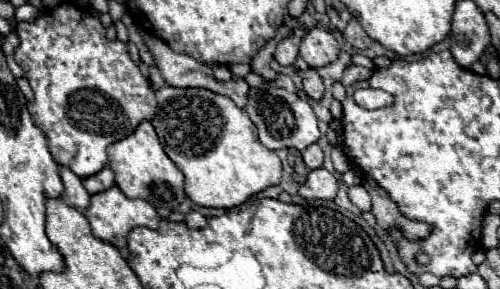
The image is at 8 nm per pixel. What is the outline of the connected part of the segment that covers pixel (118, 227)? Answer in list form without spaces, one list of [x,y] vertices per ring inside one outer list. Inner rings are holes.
[[[116,185],[110,187],[110,189],[106,189],[106,191],[102,191],[102,193],[94,193],[90,197],[90,205],[86,209],[86,219],[88,219],[90,227],[92,227],[94,237],[112,243],[114,247],[124,247],[126,245],[126,237],[128,237],[128,233],[134,227],[150,227],[150,229],[156,229],[158,227],[158,221],[160,221],[156,209],[148,201],[128,199]]]

